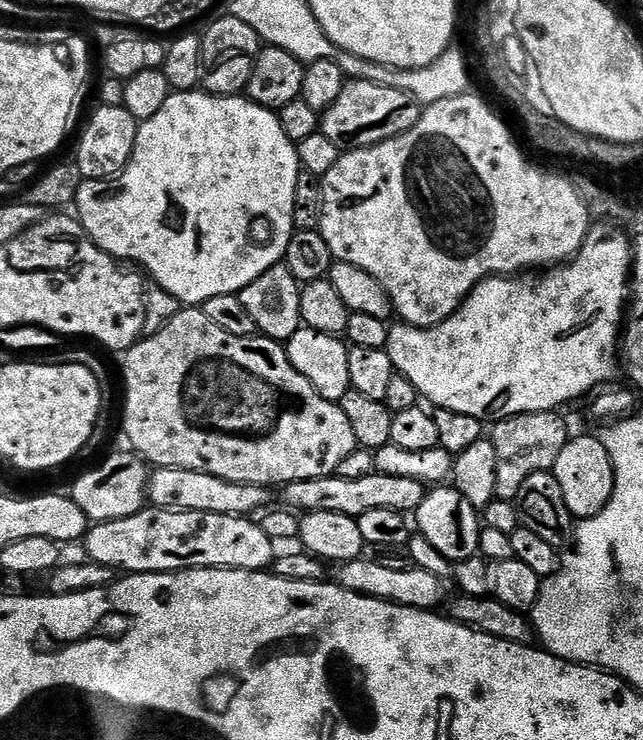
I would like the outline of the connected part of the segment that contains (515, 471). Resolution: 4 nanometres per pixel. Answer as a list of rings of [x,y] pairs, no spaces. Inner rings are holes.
[[[556,410],[527,412],[517,416],[505,416],[491,425],[490,439],[498,454],[496,499],[515,501],[518,490],[522,490],[522,482],[526,482],[530,474],[552,471],[558,462],[558,454],[562,454],[562,446],[566,446],[570,439],[568,424],[560,415]]]

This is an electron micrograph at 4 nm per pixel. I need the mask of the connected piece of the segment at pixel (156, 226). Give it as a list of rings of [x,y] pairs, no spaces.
[[[203,90],[173,92],[166,98],[162,110],[158,110],[158,114],[154,114],[154,118],[139,121],[134,142],[134,154],[124,167],[124,171],[107,182],[85,180],[81,184],[74,201],[74,209],[76,208],[77,212],[75,215],[88,236],[103,252],[120,262],[133,260],[134,263],[141,264],[145,268],[143,271],[149,277],[152,275],[151,279],[155,284],[162,290],[174,294],[174,298],[178,298],[181,305],[202,306],[210,298],[237,295],[246,286],[250,286],[250,282],[254,282],[254,278],[266,274],[266,270],[270,270],[270,266],[283,261],[286,246],[290,246],[290,238],[296,228],[294,190],[298,186],[300,171],[302,169],[296,153],[296,144],[290,138],[286,138],[286,130],[282,130],[280,117],[273,109],[255,104],[244,94],[214,96]]]

